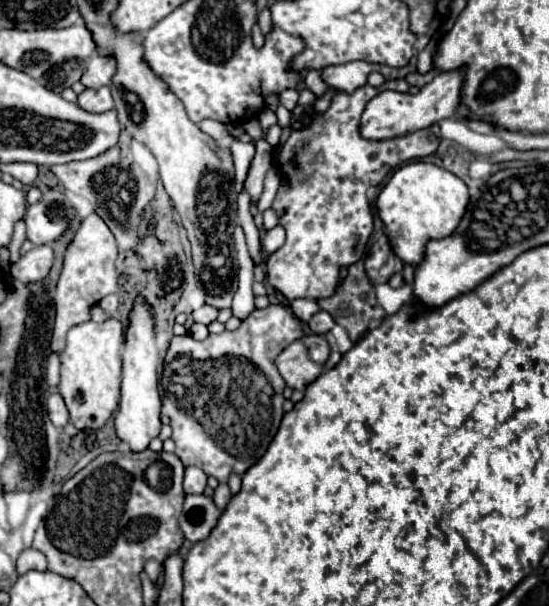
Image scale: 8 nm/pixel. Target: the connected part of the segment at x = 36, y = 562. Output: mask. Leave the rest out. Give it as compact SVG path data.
M33 548L23 550L21 556L17 558L17 572L19 572L19 574L25 574L25 572L29 572L29 570L39 570L39 572L47 570L47 560L45 560L45 556L43 556L41 552L33 550Z

